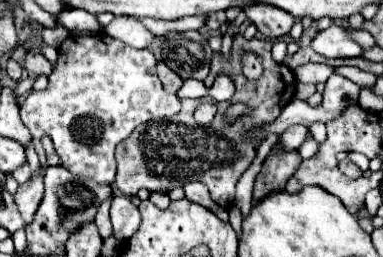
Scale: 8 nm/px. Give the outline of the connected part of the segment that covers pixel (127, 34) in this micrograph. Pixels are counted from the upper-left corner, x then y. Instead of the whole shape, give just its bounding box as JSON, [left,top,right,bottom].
[104,17,154,49]

